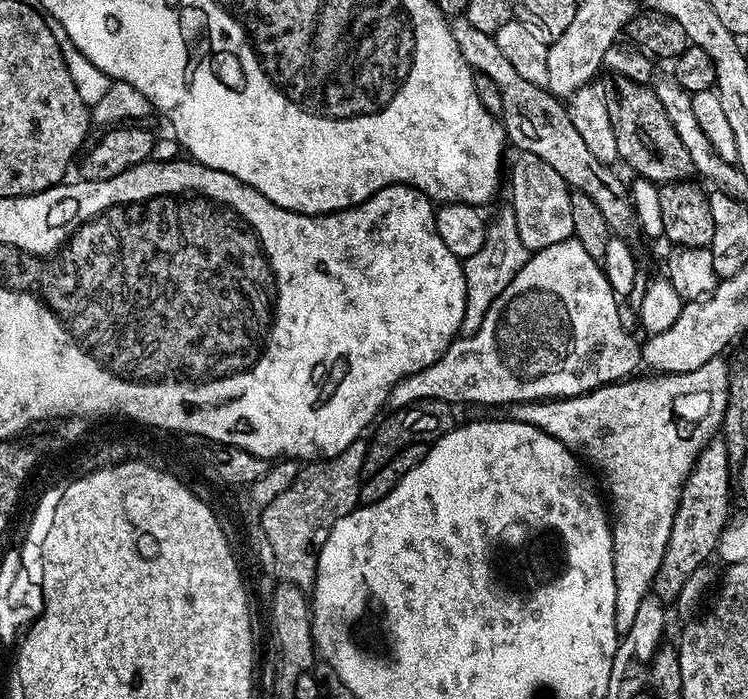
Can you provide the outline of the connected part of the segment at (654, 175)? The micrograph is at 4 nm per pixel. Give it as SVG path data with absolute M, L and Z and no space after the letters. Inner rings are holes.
M613 75L611 79L602 95L610 114L610 126L614 126L620 160L628 163L639 179L657 186L687 181L694 172L692 159L655 91L647 83L625 76Z

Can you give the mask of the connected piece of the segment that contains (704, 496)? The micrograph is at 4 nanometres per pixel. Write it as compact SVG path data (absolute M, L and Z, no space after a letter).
M713 438L698 454L692 472L680 491L680 501L674 514L668 545L661 560L660 571L654 581L655 595L659 596L661 601L675 601L688 576L696 568L705 565L708 560L706 558L711 552L713 555L717 551L720 534L730 519L728 475L730 469L726 446L723 439Z

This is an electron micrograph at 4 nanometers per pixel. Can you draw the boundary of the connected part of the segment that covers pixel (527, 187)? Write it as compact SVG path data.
M517 151L512 164L512 201L510 207L522 246L539 250L554 246L554 242L573 239L574 220L570 218L570 189L568 183L554 170L538 158L538 154Z

